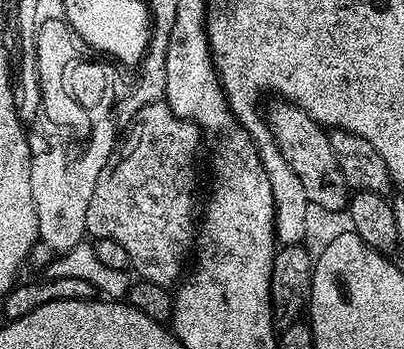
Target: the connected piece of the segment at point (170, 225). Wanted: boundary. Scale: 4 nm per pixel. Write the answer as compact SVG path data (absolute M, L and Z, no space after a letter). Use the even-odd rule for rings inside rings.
M164 101L146 105L146 109L138 112L132 120L127 131L134 133L133 127L138 127L136 149L130 155L126 155L126 159L120 161L118 167L102 169L94 185L94 197L90 197L90 209L86 209L86 232L92 237L102 233L102 239L106 239L106 233L110 233L110 239L118 237L118 245L123 245L126 253L130 253L131 270L137 271L140 274L137 276L143 282L157 283L171 288L185 274L184 262L187 259L189 262L194 251L194 236L198 230L194 219L192 223L192 214L195 211L197 214L198 211L198 203L196 207L196 154L200 151L202 132L191 119L183 119L175 115ZM134 157L140 163L132 163ZM132 167L136 169L140 167L140 171L132 173ZM104 215L108 215L106 217L108 225L104 227L100 225L98 229L98 221L102 221Z

